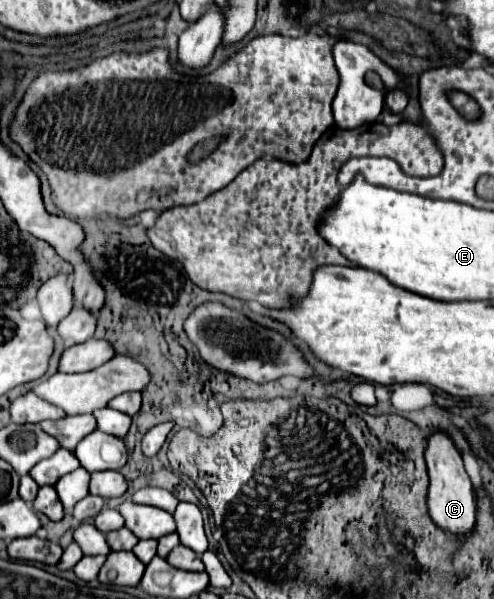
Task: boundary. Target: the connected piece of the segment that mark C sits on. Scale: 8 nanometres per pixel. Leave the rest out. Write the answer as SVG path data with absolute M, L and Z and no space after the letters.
M437 432L429 436L425 450L427 470L429 470L429 492L427 492L427 514L445 532L465 538L475 526L475 494L471 480L463 468L459 450L453 446L447 434Z

